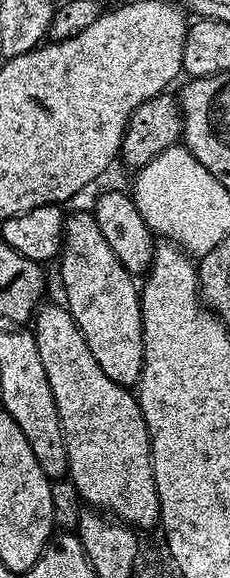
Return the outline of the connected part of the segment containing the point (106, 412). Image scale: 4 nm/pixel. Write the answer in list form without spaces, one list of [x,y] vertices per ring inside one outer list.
[[[43,302],[38,305],[33,317],[33,331],[37,342],[37,354],[41,354],[41,366],[45,366],[45,378],[49,378],[49,390],[53,390],[53,402],[57,402],[57,414],[61,418],[61,430],[67,447],[67,470],[70,482],[79,492],[79,497],[84,505],[90,506],[92,509],[98,510],[122,523],[129,524],[136,530],[151,528],[154,524],[156,527],[160,523],[159,495],[155,485],[153,466],[151,465],[151,435],[147,433],[147,423],[139,409],[139,401],[132,393],[131,396],[127,393],[130,391],[124,385],[113,382],[113,378],[109,378],[109,374],[105,374],[105,370],[101,370],[101,366],[97,366],[97,358],[93,358],[93,350],[89,350],[81,330],[75,325],[75,320],[66,307],[62,303],[47,303]]]

